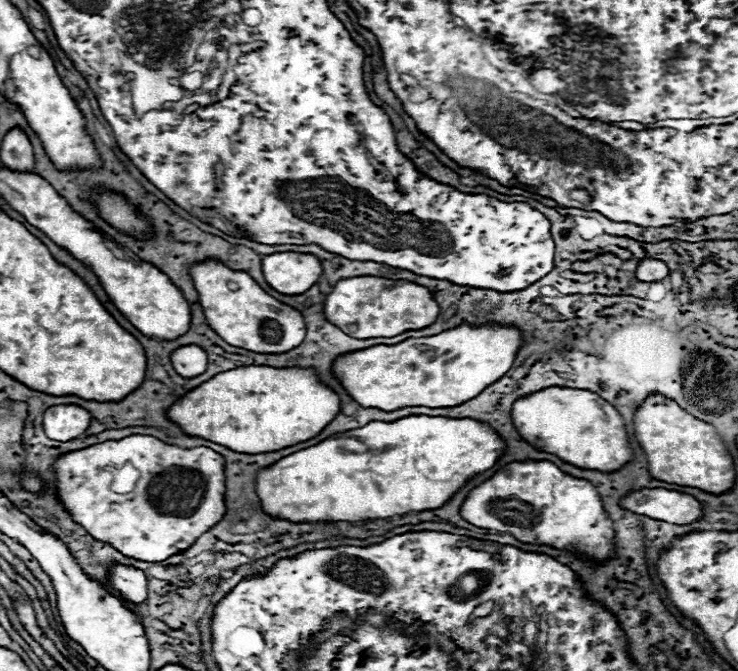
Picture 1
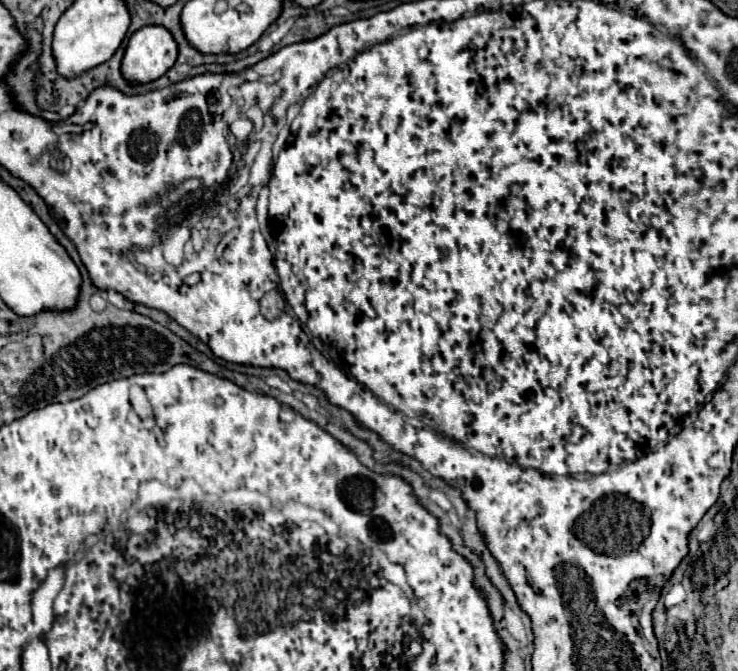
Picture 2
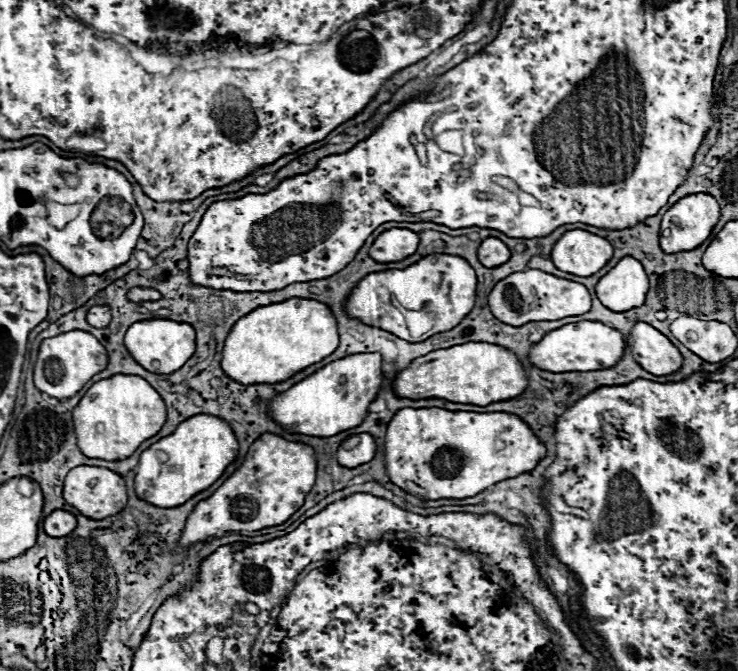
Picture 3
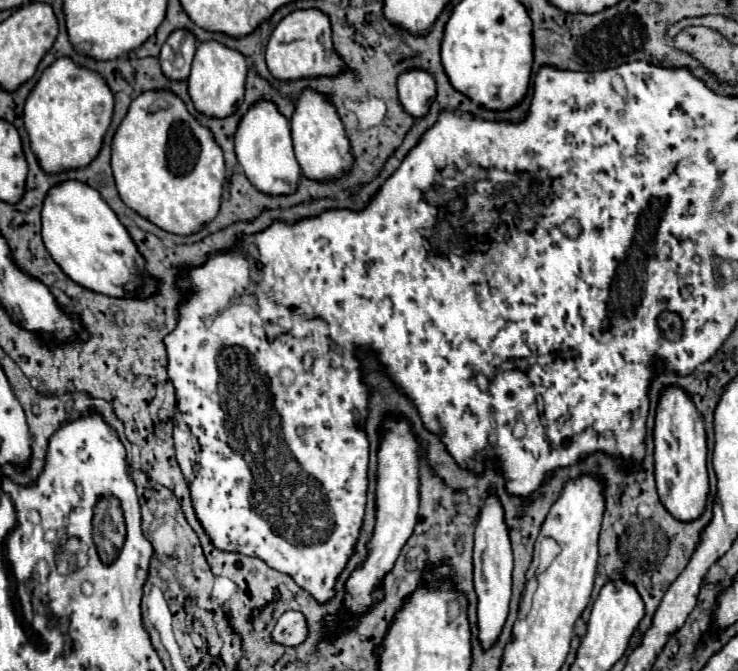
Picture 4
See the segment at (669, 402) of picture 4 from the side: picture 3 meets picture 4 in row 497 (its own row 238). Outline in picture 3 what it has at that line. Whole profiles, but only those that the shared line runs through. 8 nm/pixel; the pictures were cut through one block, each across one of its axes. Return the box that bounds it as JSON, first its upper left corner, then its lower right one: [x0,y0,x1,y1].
[660,194,720,254]

